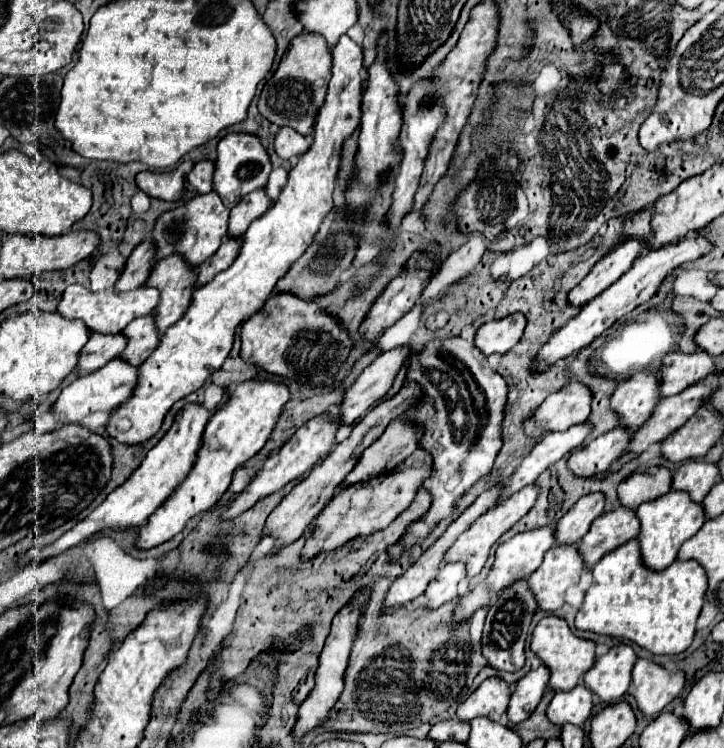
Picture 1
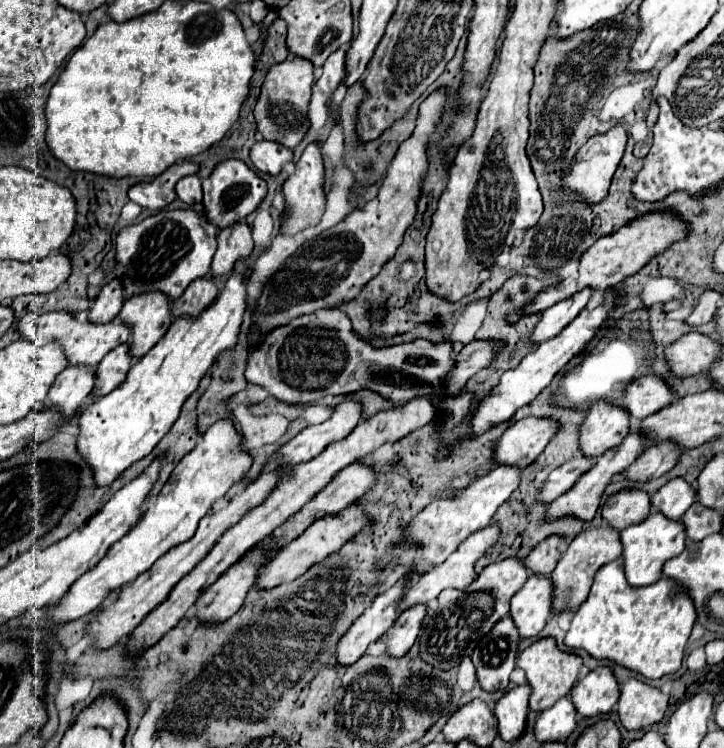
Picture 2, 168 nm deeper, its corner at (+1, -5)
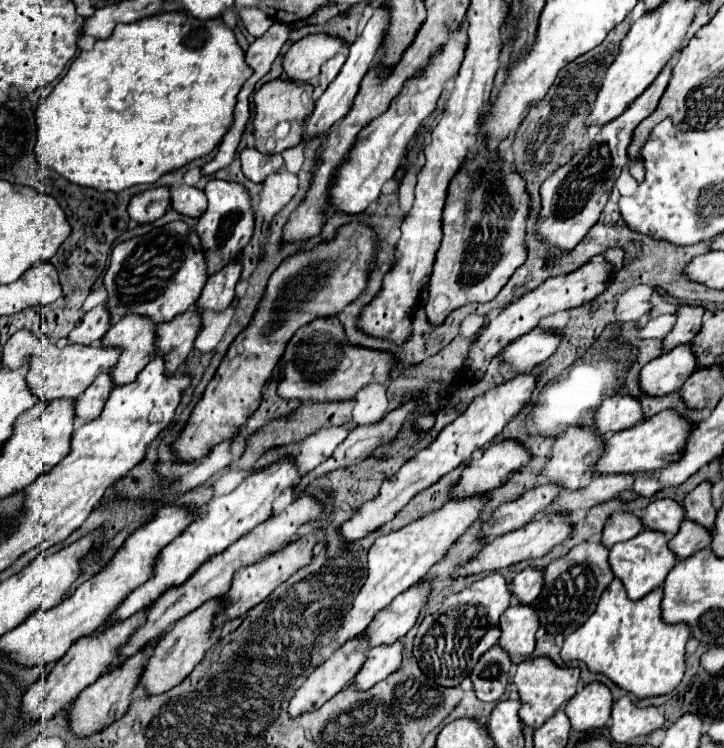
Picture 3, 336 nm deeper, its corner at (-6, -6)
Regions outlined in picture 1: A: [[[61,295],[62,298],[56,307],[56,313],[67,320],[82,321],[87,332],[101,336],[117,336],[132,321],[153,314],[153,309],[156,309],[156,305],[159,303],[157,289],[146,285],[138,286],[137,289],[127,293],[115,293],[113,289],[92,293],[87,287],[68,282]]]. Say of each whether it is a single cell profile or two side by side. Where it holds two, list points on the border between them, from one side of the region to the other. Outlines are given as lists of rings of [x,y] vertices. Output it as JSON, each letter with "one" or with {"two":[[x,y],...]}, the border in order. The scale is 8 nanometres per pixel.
{"A":"one"}

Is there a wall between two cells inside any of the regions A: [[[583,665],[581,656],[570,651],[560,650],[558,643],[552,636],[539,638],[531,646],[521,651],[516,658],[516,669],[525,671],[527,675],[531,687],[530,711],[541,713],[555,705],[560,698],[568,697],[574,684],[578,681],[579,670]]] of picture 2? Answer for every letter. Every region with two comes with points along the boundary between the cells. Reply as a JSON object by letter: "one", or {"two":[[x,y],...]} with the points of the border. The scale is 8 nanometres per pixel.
{"A":"one"}

